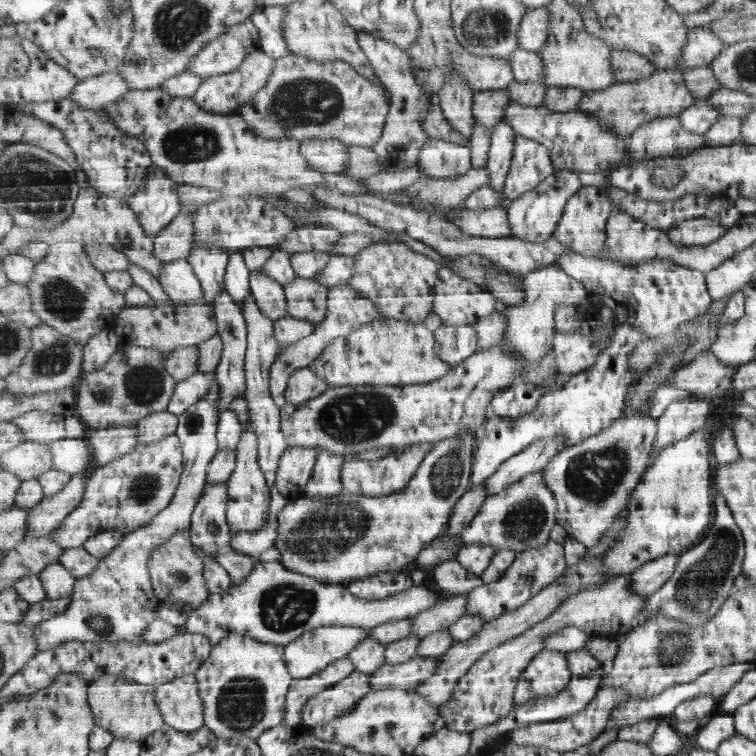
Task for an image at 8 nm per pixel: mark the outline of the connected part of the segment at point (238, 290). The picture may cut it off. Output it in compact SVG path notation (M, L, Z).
M242 251L234 252L230 256L230 261L225 275L225 286L235 300L235 304L243 310L245 300L249 298L252 288L250 287L250 268L246 263L246 258Z

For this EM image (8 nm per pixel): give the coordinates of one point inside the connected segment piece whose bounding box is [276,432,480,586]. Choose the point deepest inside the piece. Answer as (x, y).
(349, 537)

